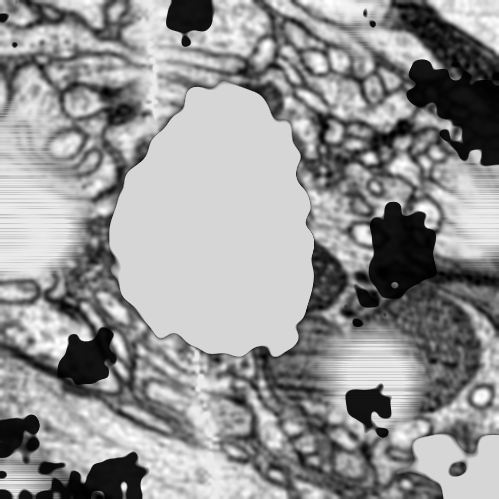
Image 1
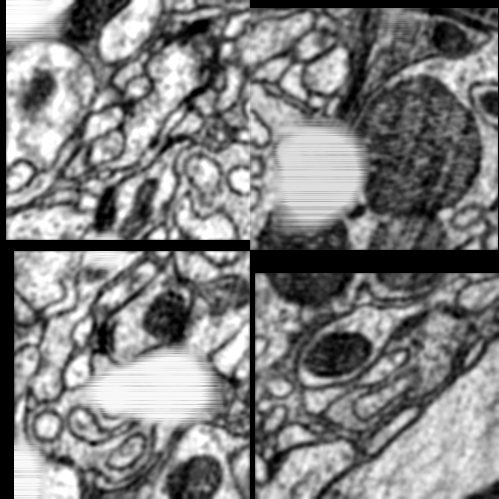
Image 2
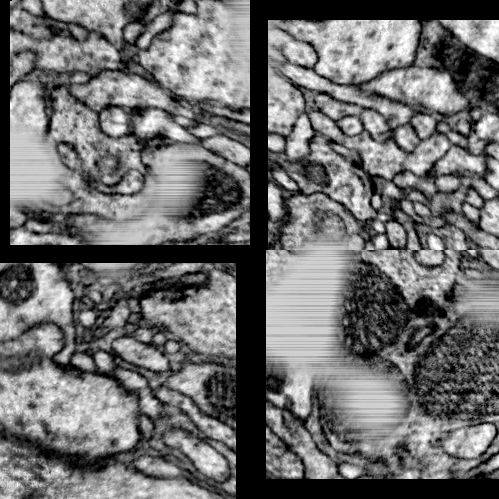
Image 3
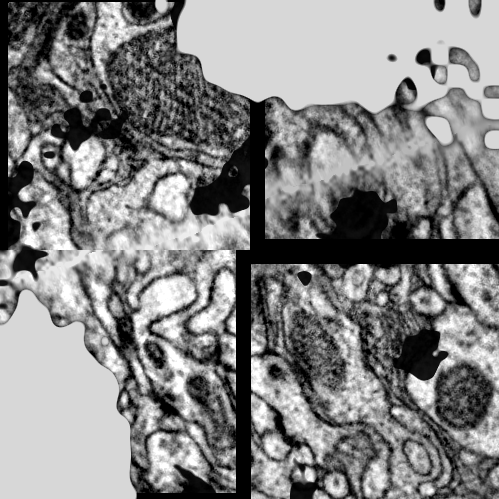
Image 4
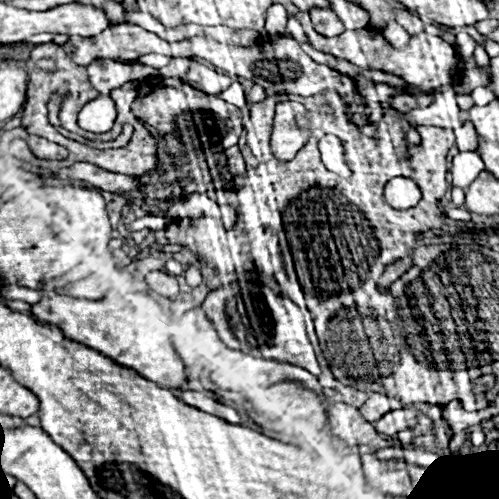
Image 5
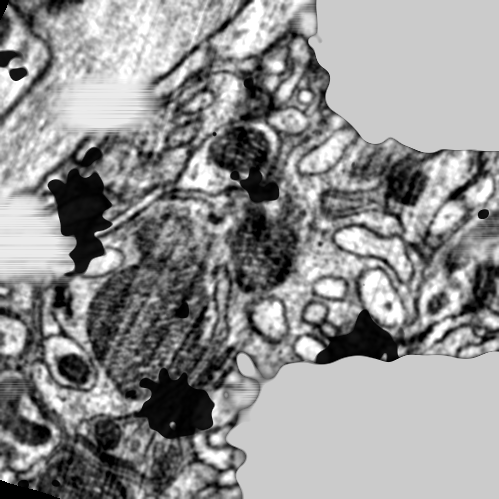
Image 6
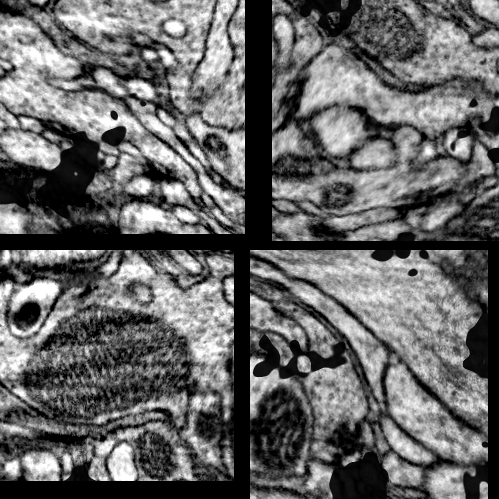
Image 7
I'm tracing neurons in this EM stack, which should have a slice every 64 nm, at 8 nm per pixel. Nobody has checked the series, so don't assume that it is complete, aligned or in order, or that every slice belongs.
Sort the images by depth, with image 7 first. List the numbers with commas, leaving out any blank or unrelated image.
7, 4, 6, 2, 5, 1, 3

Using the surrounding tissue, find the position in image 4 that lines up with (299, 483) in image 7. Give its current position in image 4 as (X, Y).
(333, 278)

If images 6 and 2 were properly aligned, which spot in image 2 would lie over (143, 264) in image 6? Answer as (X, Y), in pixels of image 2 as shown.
(429, 216)

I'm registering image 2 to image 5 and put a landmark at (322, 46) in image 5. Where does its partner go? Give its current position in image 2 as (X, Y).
(133, 156)

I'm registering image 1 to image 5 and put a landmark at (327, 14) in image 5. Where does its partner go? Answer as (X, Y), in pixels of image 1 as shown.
(316, 52)

